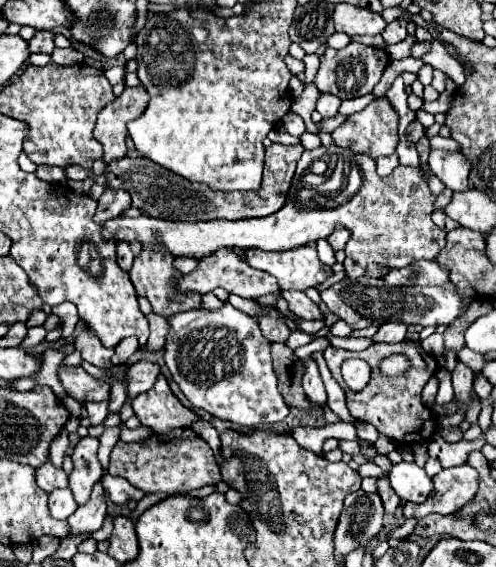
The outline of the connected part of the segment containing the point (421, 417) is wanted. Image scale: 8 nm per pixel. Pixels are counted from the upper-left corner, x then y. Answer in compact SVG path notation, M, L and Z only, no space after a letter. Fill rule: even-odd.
M401 341L397 345L395 343L393 345L389 345L389 343L375 343L373 347L369 347L369 349L361 351L361 353L327 347L325 349L325 361L329 365L331 375L335 377L335 381L343 387L343 391L347 395L347 409L349 409L353 419L371 423L371 425L377 427L377 431L381 435L385 435L385 437L389 437L393 441L405 443L405 445L429 441L436 432L437 419L433 416L432 411L421 403L421 391L423 391L427 379L435 371L435 359L421 349L421 343L417 343L417 341ZM395 353L401 353L401 355L405 355L411 361L409 373L403 373L399 377L385 377L385 375L381 375L379 363L383 361L383 357L389 357L389 355L395 355ZM349 357L365 359L373 367L373 377L371 377L369 385L363 391L359 391L359 393L351 391L343 383L343 377L341 377L341 363L343 363L343 359L349 359Z

